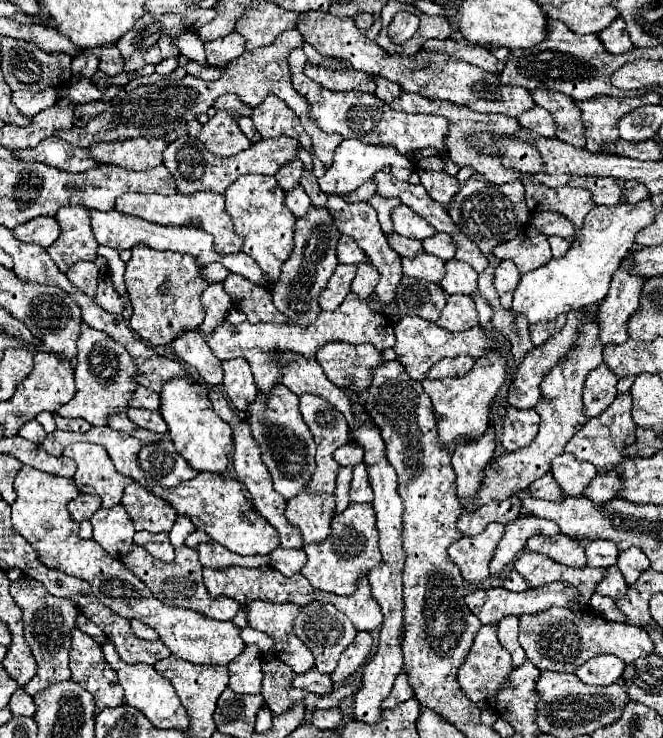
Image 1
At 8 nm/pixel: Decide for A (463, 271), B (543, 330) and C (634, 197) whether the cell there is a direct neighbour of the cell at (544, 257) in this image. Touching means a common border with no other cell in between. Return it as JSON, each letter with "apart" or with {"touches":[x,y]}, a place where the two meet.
{"A":"apart","B":"apart","C":"apart"}

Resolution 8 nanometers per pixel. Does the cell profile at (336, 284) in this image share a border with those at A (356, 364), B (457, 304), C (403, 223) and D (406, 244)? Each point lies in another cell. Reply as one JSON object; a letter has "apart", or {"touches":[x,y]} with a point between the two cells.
{"A":"apart","B":"apart","C":"apart","D":"apart"}

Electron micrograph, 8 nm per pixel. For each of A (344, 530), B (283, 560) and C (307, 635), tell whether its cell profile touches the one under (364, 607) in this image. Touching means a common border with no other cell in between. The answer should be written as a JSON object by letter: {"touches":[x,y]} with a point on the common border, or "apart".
{"A":{"touches":[339,594]},"B":"apart","C":{"touches":[339,610]}}

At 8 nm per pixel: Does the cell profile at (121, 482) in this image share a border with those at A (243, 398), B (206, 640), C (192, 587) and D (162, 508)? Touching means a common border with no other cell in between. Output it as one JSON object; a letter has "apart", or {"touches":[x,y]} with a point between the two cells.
{"A":"apart","B":{"touches":[76,485]},"C":"apart","D":{"touches":[123,491]}}

